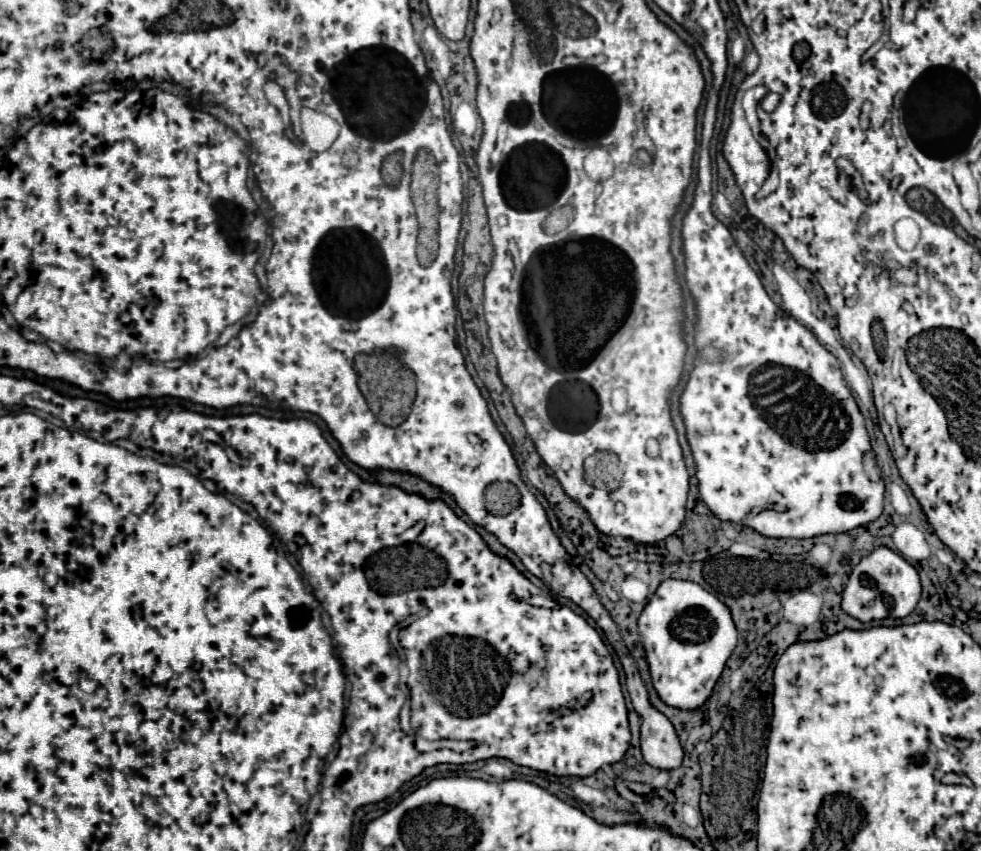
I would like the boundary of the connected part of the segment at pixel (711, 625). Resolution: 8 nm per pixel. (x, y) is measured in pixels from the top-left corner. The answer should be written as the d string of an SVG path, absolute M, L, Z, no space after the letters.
M689 580L661 582L639 616L639 632L657 694L665 704L685 710L705 704L737 644L729 608Z

